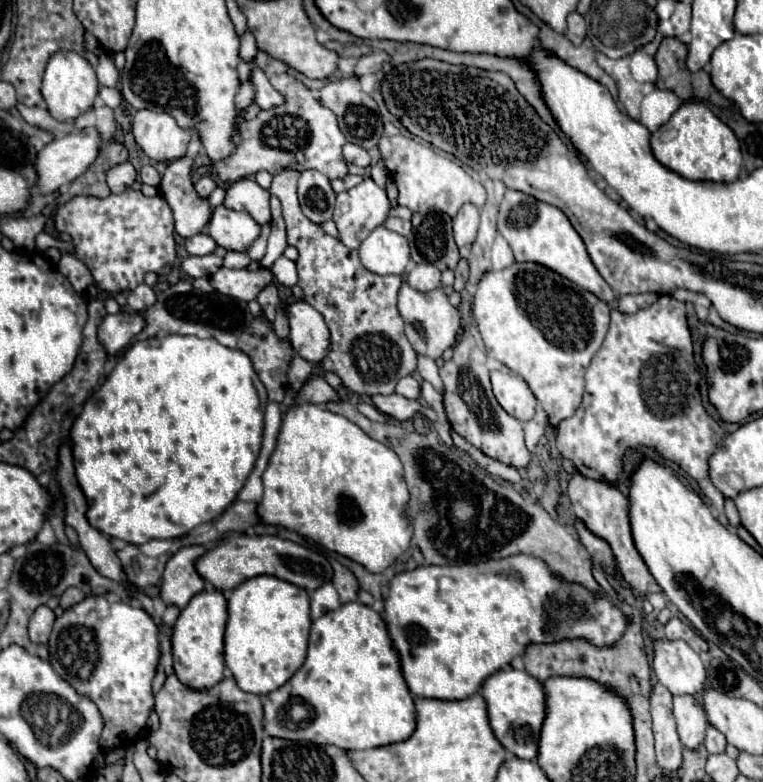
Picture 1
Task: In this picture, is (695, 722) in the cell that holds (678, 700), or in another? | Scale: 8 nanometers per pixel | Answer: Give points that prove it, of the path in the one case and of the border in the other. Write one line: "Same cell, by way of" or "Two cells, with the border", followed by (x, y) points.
Same cell, by way of (689, 710)

